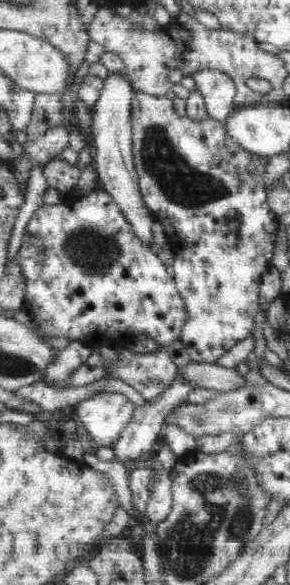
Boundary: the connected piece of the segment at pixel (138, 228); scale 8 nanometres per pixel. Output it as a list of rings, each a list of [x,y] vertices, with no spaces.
[[[109,72],[104,79],[103,89],[93,107],[91,133],[91,147],[93,149],[93,167],[98,173],[97,183],[101,189],[113,196],[113,201],[121,206],[123,214],[127,216],[131,228],[143,244],[151,247],[153,231],[151,226],[155,218],[148,215],[147,205],[140,192],[138,172],[134,153],[132,152],[132,115],[131,102],[134,89],[127,77],[121,73]]]

